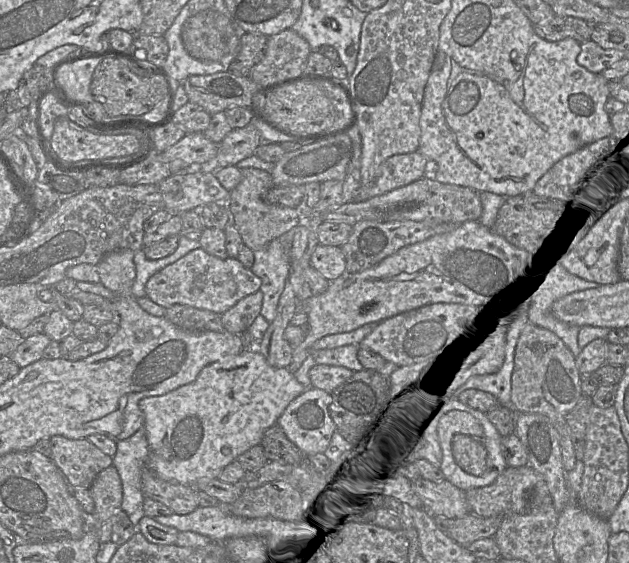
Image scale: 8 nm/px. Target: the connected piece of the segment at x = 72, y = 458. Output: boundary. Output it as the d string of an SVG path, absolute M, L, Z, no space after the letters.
M50 438L51 459L72 488L90 488L97 475L113 464L113 457L102 452L87 438Z

